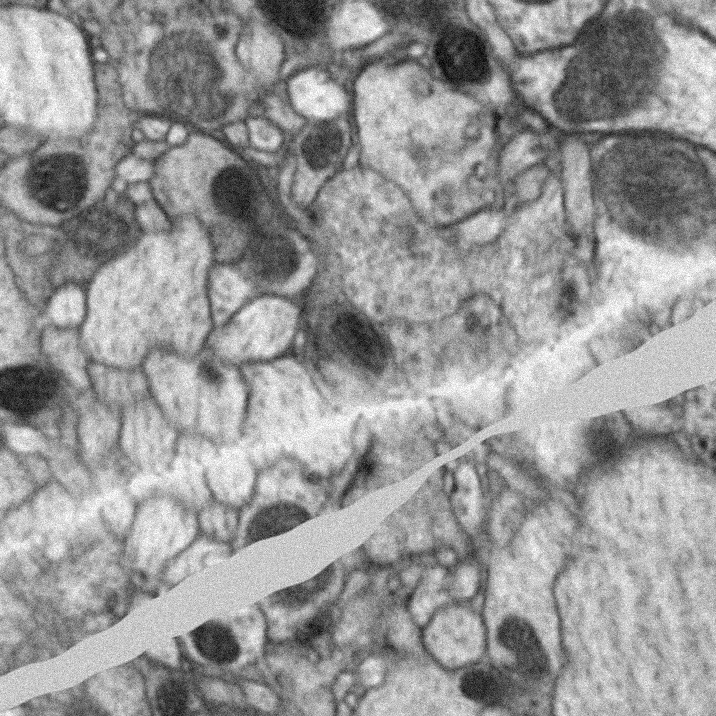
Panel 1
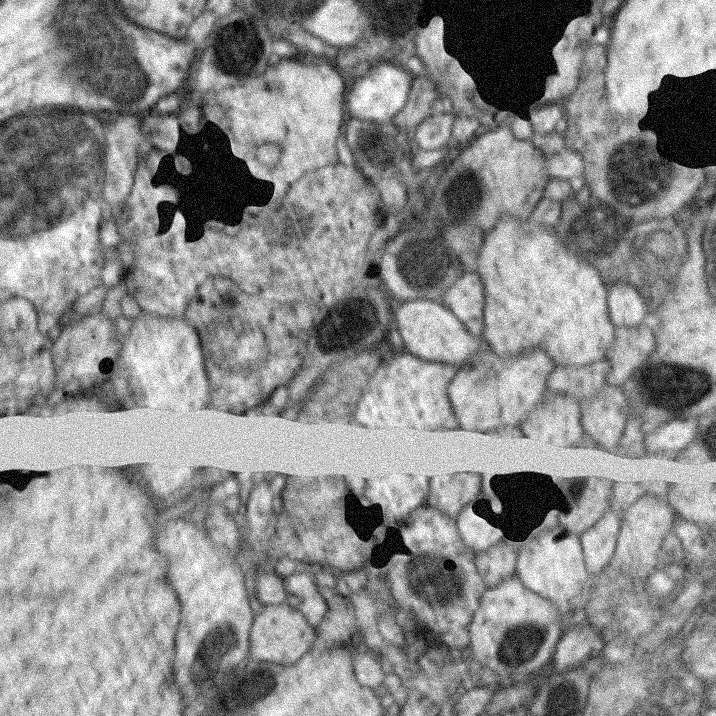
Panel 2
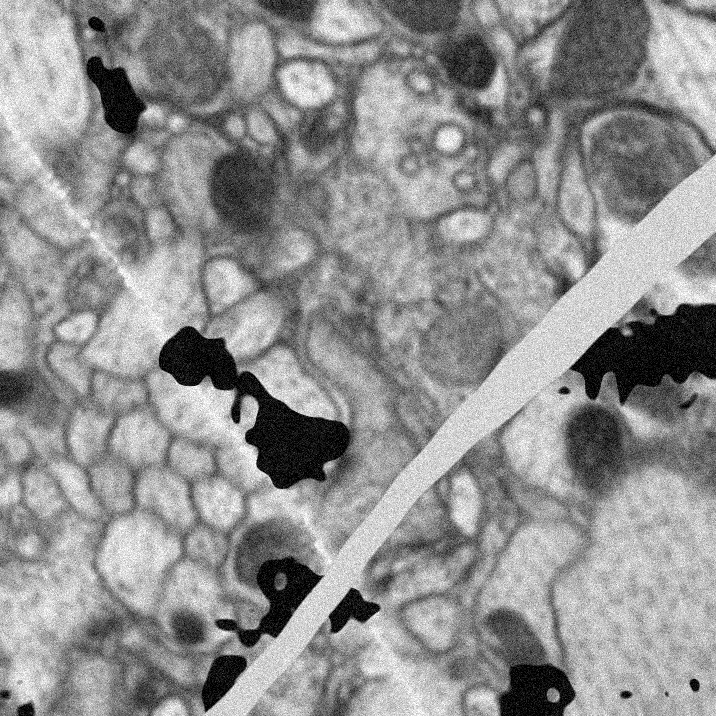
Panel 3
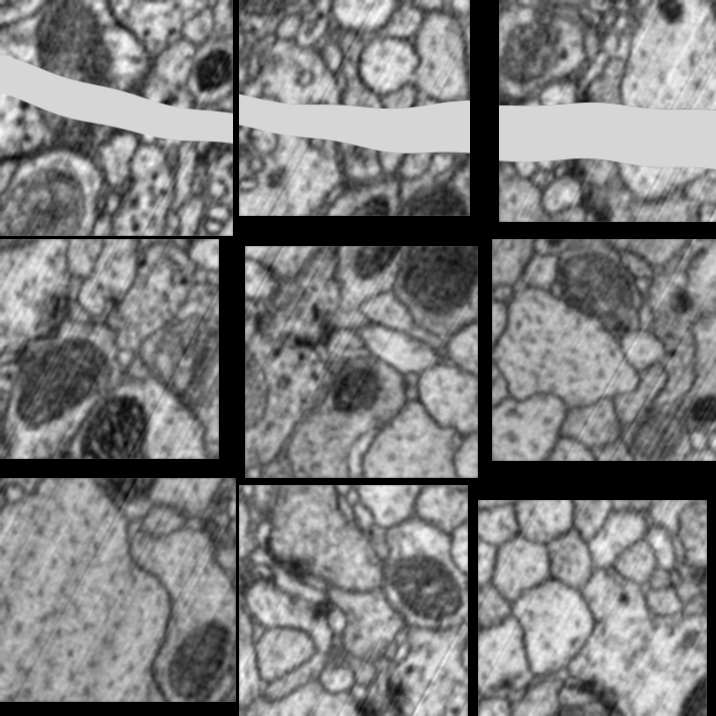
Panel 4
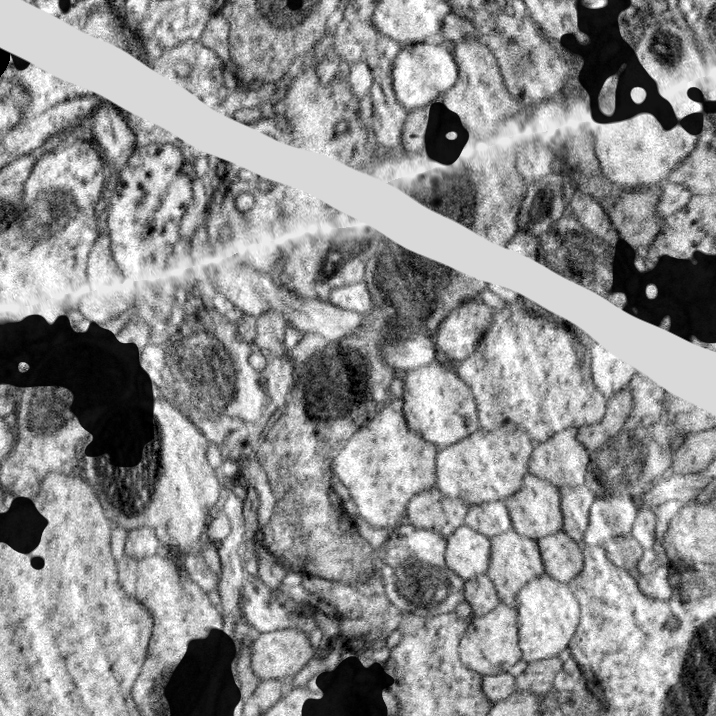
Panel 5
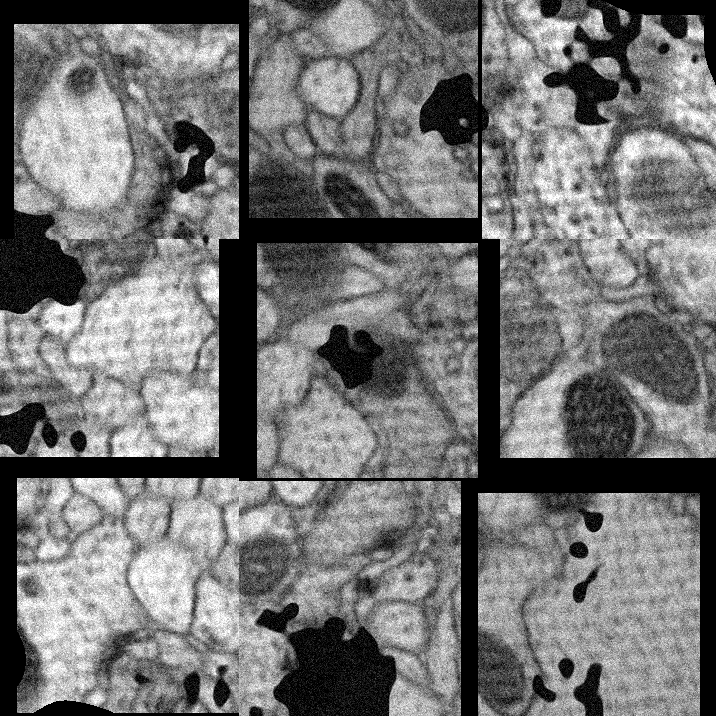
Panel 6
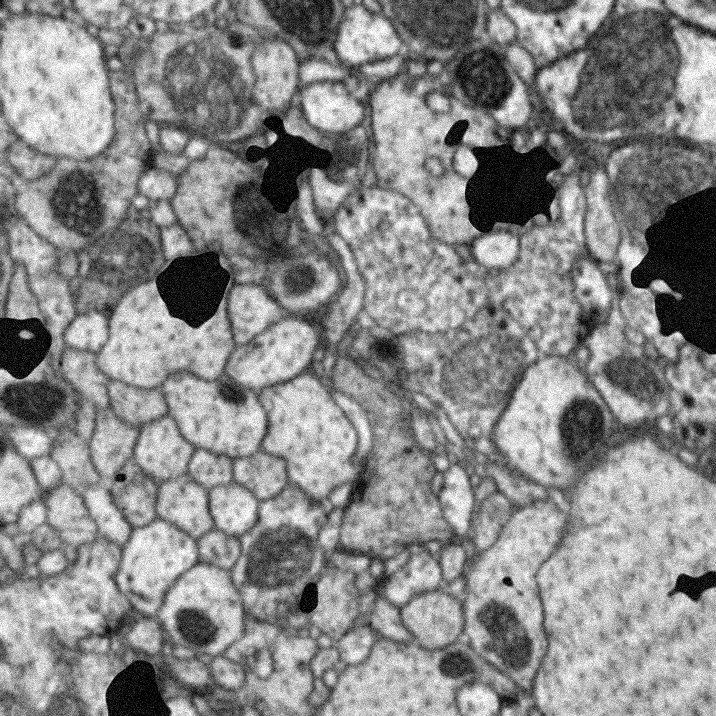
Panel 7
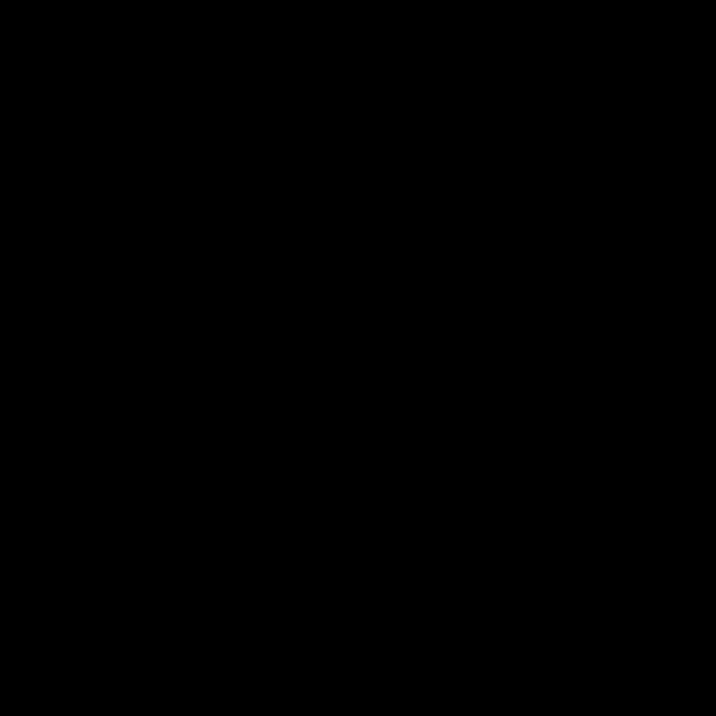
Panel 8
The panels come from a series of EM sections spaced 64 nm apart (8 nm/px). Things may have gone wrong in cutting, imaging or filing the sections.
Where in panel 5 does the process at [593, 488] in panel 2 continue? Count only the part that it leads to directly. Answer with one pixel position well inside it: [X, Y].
[559, 557]

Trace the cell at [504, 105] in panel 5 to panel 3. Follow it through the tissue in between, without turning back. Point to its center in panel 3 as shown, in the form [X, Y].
[254, 57]

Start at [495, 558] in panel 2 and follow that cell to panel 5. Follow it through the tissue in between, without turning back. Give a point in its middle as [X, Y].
[478, 594]

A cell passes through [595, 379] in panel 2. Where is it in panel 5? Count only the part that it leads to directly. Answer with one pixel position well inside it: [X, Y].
[562, 461]

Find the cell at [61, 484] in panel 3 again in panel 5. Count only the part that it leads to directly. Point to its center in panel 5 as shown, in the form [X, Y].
[608, 517]

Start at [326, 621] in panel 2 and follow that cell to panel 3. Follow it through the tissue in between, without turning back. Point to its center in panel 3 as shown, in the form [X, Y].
[394, 635]

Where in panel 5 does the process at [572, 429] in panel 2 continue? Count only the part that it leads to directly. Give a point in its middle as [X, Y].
[534, 511]

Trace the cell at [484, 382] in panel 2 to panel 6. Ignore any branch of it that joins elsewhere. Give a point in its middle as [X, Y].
[186, 412]

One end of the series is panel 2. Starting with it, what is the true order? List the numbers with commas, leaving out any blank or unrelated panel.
2, 1, 7, 3, 4, 6, 5

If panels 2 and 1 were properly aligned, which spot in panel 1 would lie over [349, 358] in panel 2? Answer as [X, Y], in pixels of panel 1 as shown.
[352, 373]

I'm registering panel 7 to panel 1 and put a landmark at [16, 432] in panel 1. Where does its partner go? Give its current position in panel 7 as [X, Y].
[30, 438]

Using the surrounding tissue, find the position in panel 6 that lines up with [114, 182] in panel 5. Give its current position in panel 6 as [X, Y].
[603, 163]

